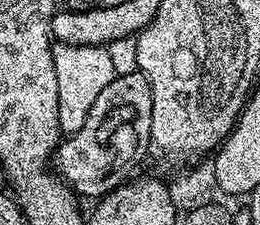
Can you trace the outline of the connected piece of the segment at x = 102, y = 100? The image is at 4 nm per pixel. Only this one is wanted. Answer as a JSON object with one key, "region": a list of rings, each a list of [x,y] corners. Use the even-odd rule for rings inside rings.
{"region":[[[140,72],[119,73],[96,96],[80,132],[63,137],[52,159],[63,182],[83,199],[97,200],[111,194],[131,177],[130,169],[152,150],[152,88]]]}

